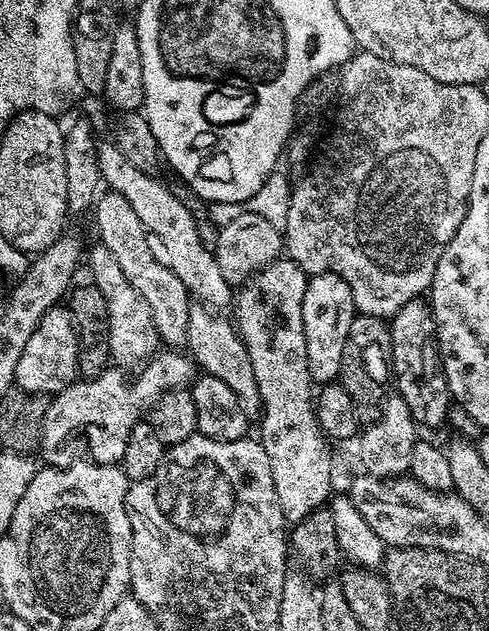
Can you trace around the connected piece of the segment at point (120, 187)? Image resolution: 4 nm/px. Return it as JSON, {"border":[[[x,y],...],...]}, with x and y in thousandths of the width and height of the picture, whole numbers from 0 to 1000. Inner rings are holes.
{"border":[[[207,222],[198,228],[196,249],[211,292],[227,304],[254,309],[270,334],[313,376],[311,404],[317,404],[319,414],[344,423],[376,448],[384,468],[403,479],[442,493],[468,488],[476,482],[476,453],[452,434],[436,396],[423,384],[419,388],[391,334],[313,276],[284,271],[264,258],[227,222]]]}

